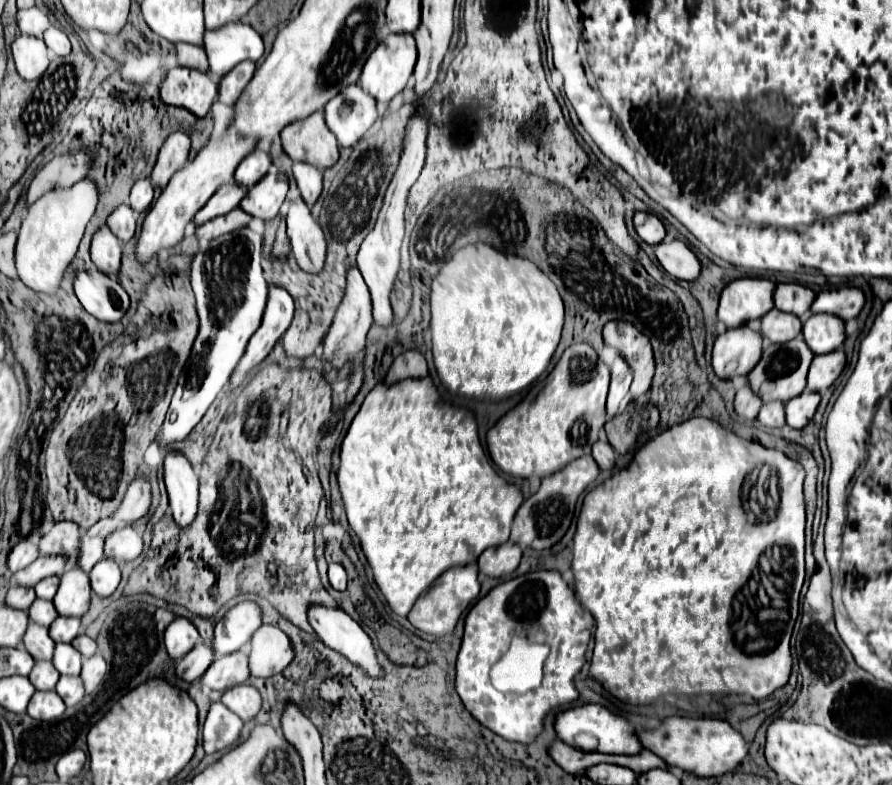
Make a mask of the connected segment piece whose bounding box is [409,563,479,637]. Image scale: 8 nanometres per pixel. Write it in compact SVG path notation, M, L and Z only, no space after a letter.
M471 563L467 567L453 567L451 571L443 573L435 581L433 589L429 589L427 593L423 593L419 597L419 601L415 603L415 607L409 613L409 621L411 621L411 625L415 625L417 629L421 629L425 633L431 633L431 635L437 635L437 637L449 635L449 633L453 633L461 613L471 605L473 599L477 599L477 595L479 595L477 565Z

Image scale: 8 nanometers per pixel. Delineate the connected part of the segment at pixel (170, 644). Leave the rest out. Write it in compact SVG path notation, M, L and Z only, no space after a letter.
M179 617L165 629L165 647L173 661L181 659L181 655L187 655L187 651L191 651L195 643L201 643L201 637L195 625L187 619Z

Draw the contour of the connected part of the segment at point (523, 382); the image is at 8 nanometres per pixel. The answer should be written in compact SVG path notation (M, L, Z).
M469 245L459 249L439 271L439 275L433 279L431 285L431 341L433 341L433 361L435 361L435 369L439 373L441 383L455 395L463 395L463 397L473 397L473 399L489 399L487 393L497 393L497 401L509 399L521 391L525 391L537 377L541 377L545 373L545 369L551 363L551 357L559 345L561 339L561 329L563 329L563 319L565 319L565 309L563 309L563 301L561 295L557 291L557 287L551 283L551 279L547 279L547 275L543 275L543 271L539 271L539 267L535 267L535 263L521 259L521 257L513 257L513 255L503 255L501 251L495 251L489 245Z

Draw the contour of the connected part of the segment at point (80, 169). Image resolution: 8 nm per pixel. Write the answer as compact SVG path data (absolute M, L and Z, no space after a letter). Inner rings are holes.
M83 151L81 155L71 159L55 157L53 161L49 161L29 185L25 209L29 209L47 191L53 191L55 187L71 187L71 183L77 183L79 179L83 179L87 173L87 163L89 163L89 155Z

